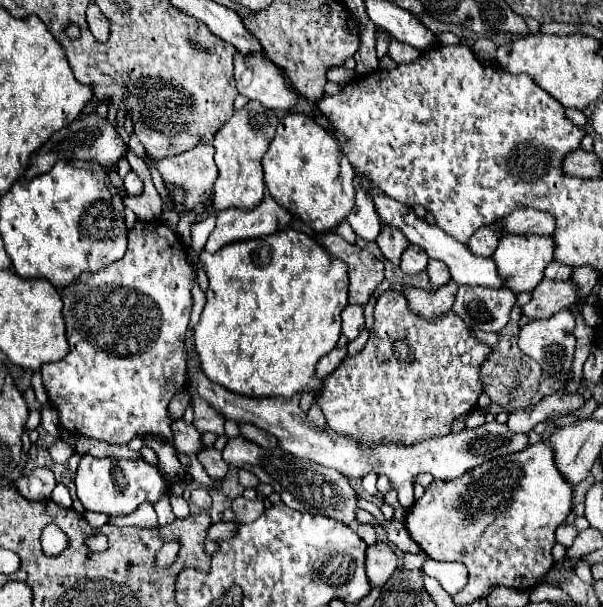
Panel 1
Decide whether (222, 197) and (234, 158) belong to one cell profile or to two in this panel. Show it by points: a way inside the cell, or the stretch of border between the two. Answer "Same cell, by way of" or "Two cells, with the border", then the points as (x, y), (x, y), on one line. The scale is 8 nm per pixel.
Same cell, by way of (233, 178)

